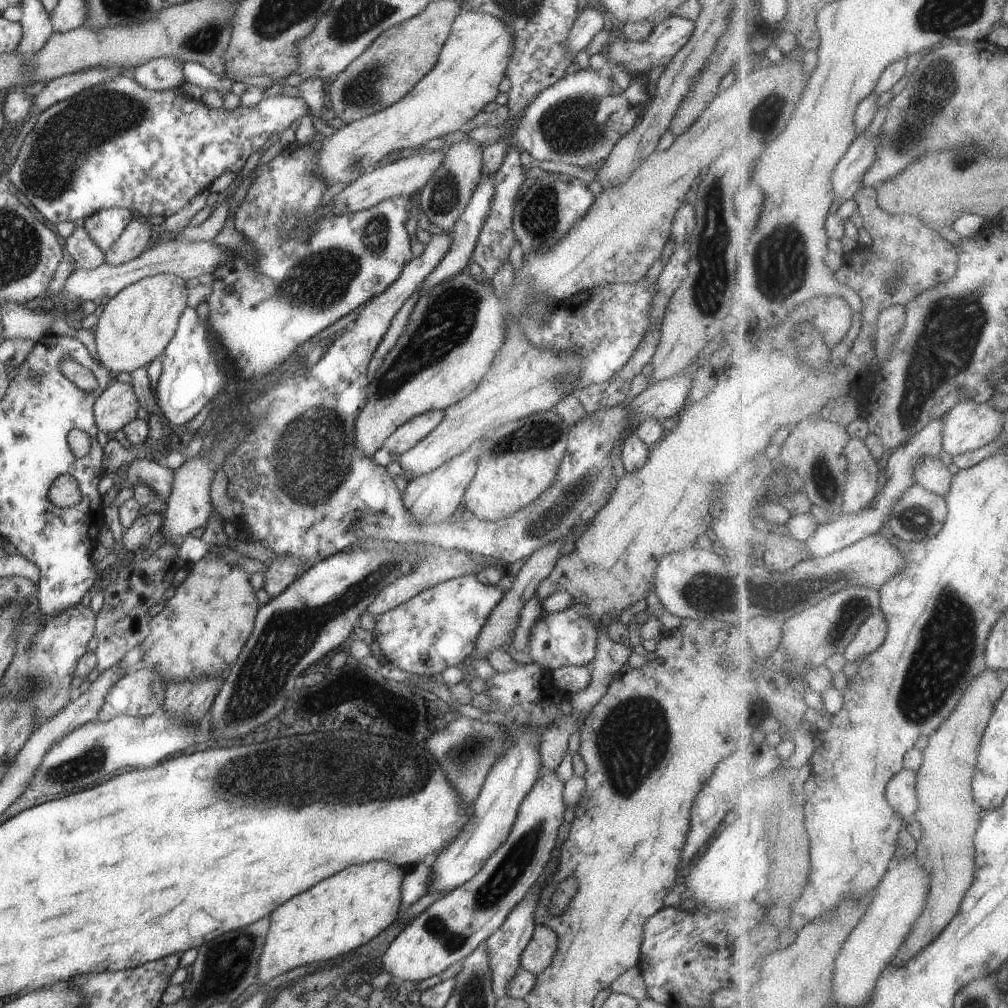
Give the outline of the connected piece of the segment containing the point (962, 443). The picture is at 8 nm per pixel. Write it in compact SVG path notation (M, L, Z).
M962 401L954 407L945 418L944 438L945 451L957 457L970 451L977 451L982 446L988 446L990 442L998 440L1004 430L1005 412L1000 412L990 404L979 403L978 401Z

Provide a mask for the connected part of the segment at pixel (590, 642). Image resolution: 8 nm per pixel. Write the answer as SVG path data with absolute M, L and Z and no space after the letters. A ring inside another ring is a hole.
M574 602L569 608L554 614L542 614L530 629L529 642L523 652L527 653L536 664L554 671L569 665L589 666L597 654L597 639L600 627L589 620L585 607Z

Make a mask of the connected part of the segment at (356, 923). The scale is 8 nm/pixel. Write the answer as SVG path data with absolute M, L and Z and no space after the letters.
M384 862L350 866L278 906L268 916L270 925L258 958L257 982L267 984L292 969L352 953L388 930L402 910L400 884L406 871Z

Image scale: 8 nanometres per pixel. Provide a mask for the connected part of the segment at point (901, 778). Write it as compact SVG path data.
M906 768L889 785L889 800L904 818L915 816L920 809L918 779L919 772Z

